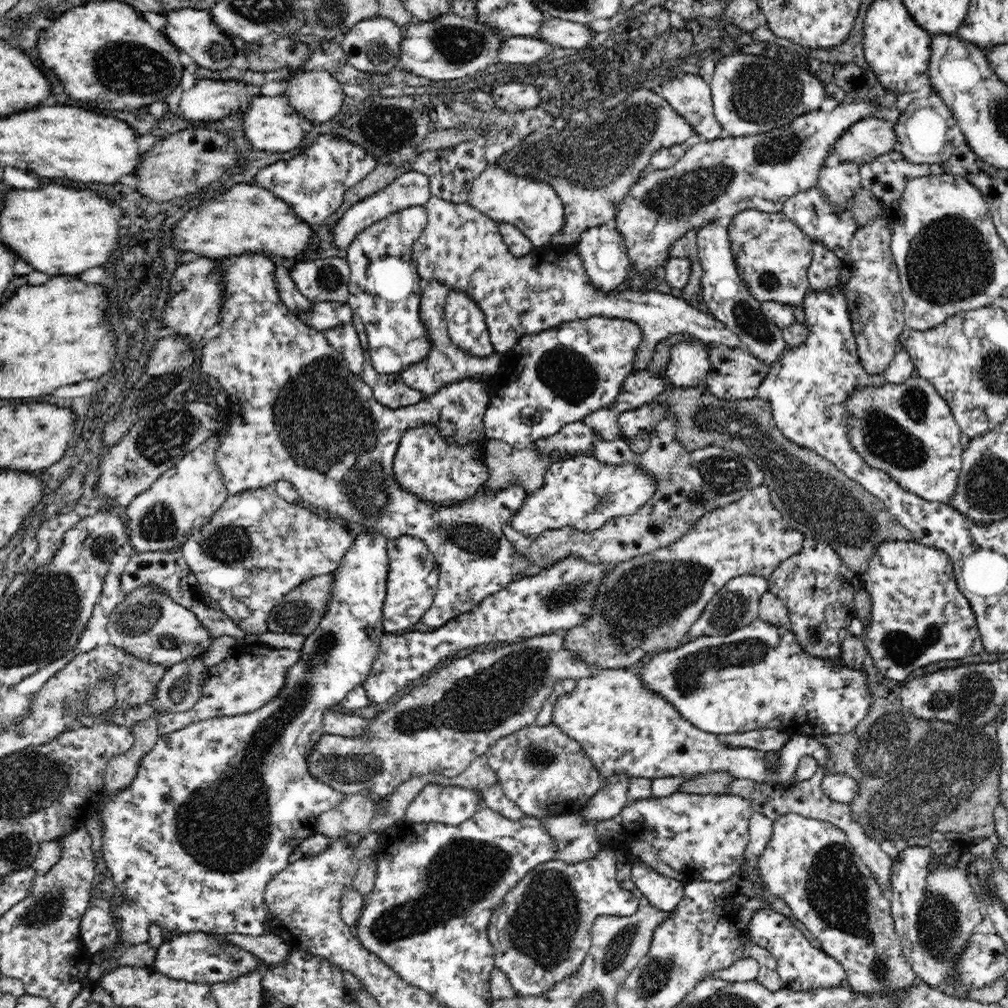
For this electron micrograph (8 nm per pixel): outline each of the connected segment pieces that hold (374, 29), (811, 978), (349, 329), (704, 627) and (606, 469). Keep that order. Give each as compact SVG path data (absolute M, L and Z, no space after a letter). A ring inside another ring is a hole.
M376 17L358 22L356 26L344 33L344 40L341 42L342 50L347 56L348 63L355 69L365 73L389 74L400 56L402 41L402 30L393 20L384 17ZM370 48L370 50L366 50Z
M770 907L754 912L753 918L747 924L747 932L754 943L765 948L776 959L778 975L785 988L793 991L811 991L842 985L846 980L846 972L838 960L821 948L812 946L800 929L790 923L788 917Z
M351 322L335 326L325 333L328 344L344 358L348 369L360 375L367 356L367 349L363 347L359 334Z
M744 574L728 580L716 594L714 598L706 604L704 612L700 614L693 628L682 638L682 643L690 641L688 636L707 637L707 636L726 636L731 632L749 626L758 619L758 608L762 594L768 592L769 579L756 574Z
M576 455L554 461L544 473L543 486L527 496L509 518L509 525L520 534L536 540L542 532L573 528L594 532L608 520L628 517L646 504L658 491L658 482L636 463L608 465L593 455Z

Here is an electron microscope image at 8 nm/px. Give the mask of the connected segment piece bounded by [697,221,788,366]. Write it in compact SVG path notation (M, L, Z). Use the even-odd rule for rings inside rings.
M715 221L708 223L697 232L697 248L697 257L703 270L700 277L701 293L712 316L735 332L756 359L771 366L788 347L782 336L782 329L764 316L760 308L761 302L750 294L740 278L731 251L728 229Z

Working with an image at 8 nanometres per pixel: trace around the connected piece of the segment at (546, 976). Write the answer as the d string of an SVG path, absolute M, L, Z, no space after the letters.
M602 850L579 864L566 864L557 859L540 864L526 873L505 897L505 904L494 910L488 924L488 939L495 948L495 967L506 974L518 997L540 996L552 990L557 982L576 975L588 954L592 924L598 916L630 916L638 910L635 896L618 885L617 856L617 850Z

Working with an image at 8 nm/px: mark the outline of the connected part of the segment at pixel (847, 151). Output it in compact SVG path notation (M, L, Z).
M908 104L896 108L894 120L879 119L874 116L856 122L836 140L832 153L837 153L840 161L861 165L894 151L898 144L894 126L898 122L897 116L904 112L906 106Z

